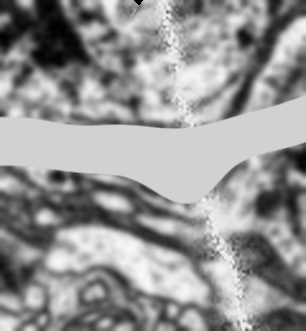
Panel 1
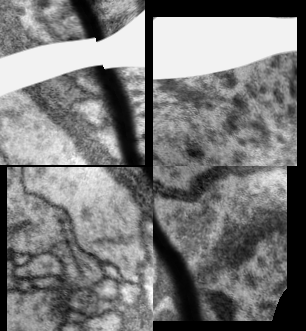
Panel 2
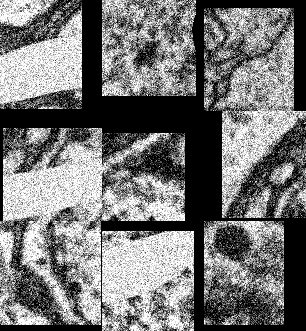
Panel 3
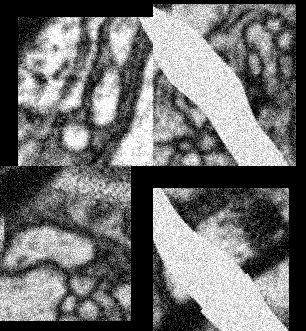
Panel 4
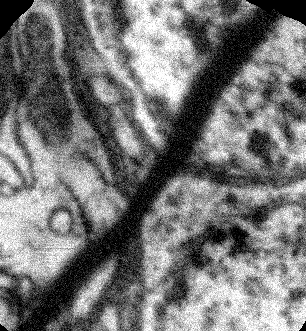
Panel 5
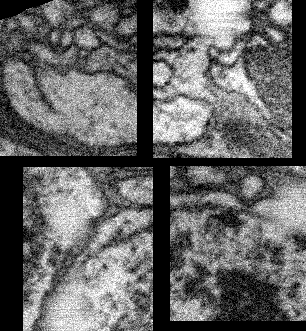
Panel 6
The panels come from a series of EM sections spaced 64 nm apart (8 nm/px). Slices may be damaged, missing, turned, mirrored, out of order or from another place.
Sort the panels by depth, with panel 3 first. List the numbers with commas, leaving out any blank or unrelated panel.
3, 2, 4, 1, 6, 5

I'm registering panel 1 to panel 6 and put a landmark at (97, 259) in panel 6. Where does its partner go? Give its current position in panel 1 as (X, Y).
(214, 89)

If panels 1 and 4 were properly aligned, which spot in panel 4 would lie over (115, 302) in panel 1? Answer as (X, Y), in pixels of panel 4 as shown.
(239, 39)

